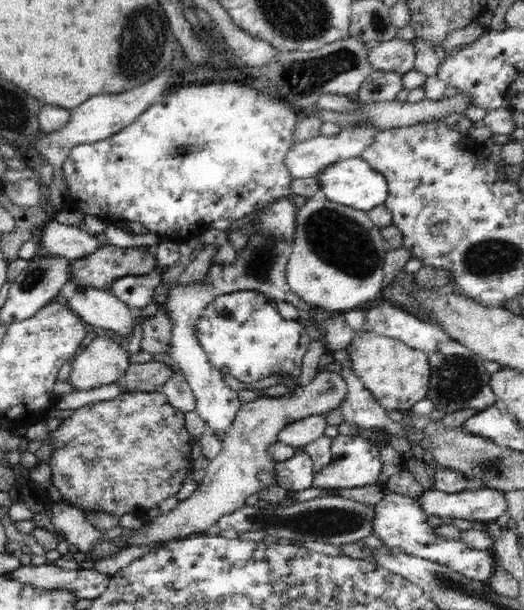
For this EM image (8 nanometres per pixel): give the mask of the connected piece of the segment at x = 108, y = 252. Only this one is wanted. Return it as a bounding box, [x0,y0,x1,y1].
[69,243,158,290]

